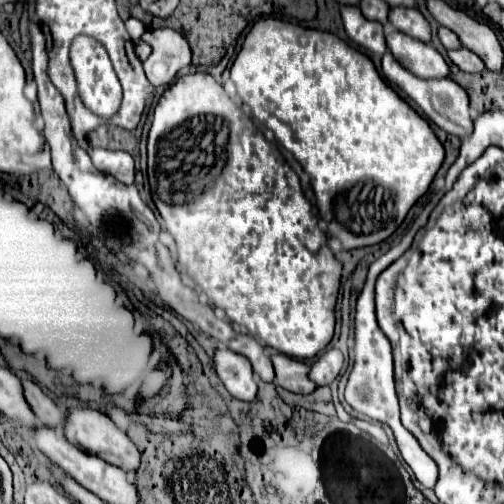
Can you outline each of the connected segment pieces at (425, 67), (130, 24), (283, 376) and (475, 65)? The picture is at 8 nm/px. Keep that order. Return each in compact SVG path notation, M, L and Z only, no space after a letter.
M389 30L385 34L387 48L403 68L419 78L443 78L449 76L449 66L443 56L429 44L419 42L399 30Z
M129 18L129 20L125 22L125 28L127 28L127 32L129 32L129 36L131 36L133 42L137 42L137 40L143 36L143 32L145 32L143 22L137 20L137 18Z
M273 354L271 362L275 368L275 384L277 386L281 386L289 392L295 392L295 394L311 394L317 388L307 378L309 366L305 362L299 362L285 354Z
M467 48L449 50L447 54L449 54L449 58L453 60L453 64L457 64L459 70L463 70L463 72L481 72L481 70L485 68L483 60L481 60L475 52L471 52L471 50L467 50Z

